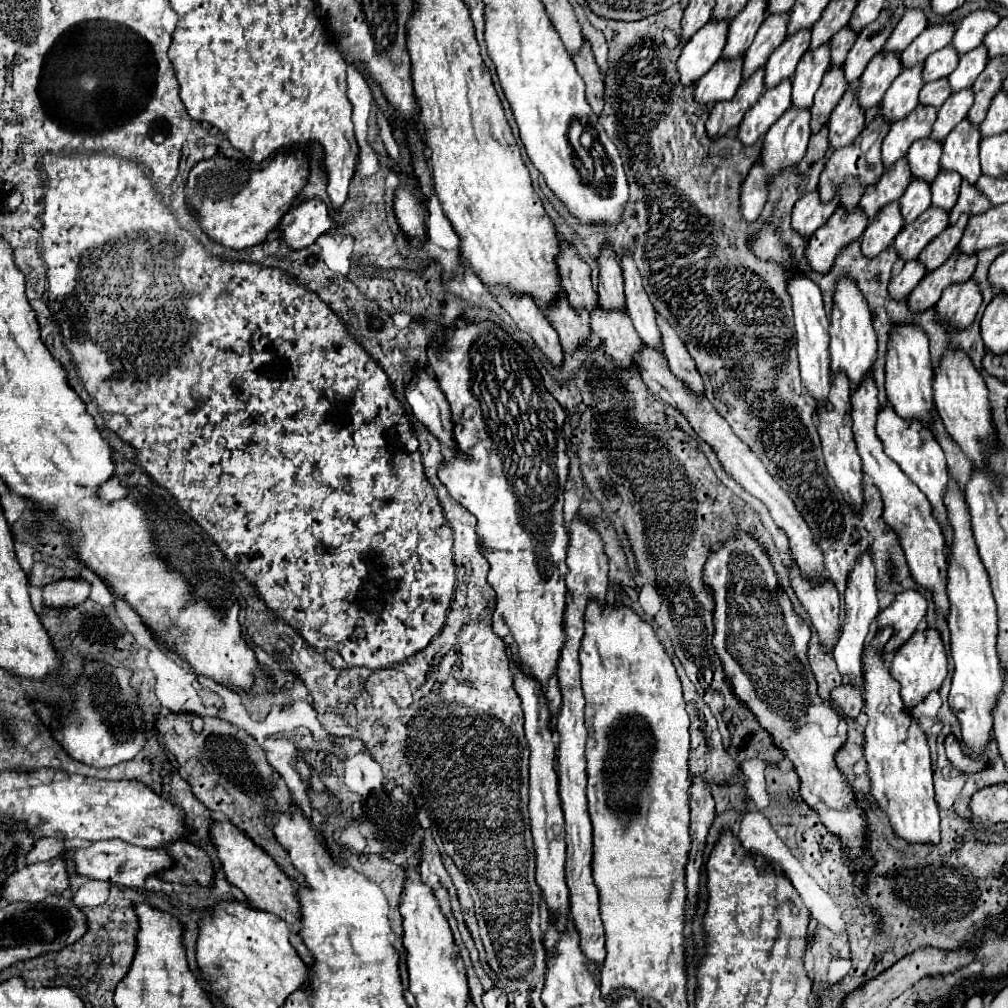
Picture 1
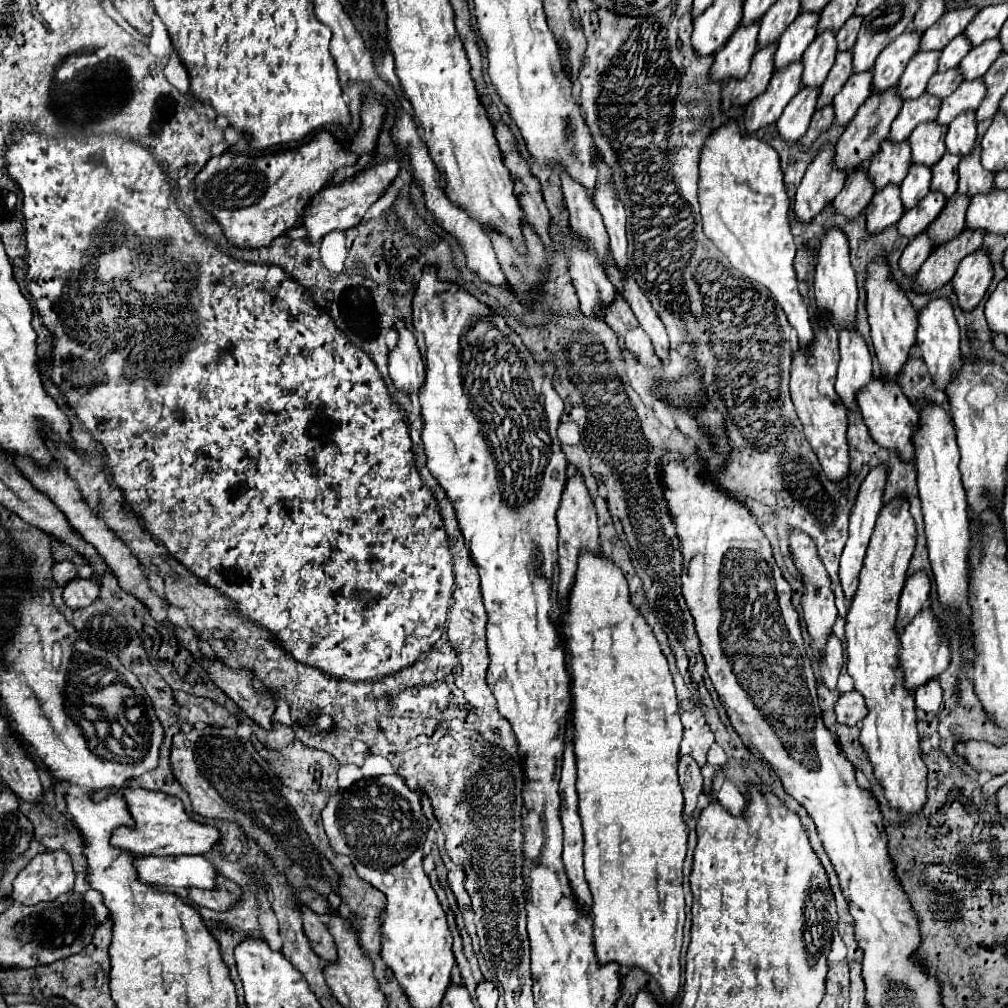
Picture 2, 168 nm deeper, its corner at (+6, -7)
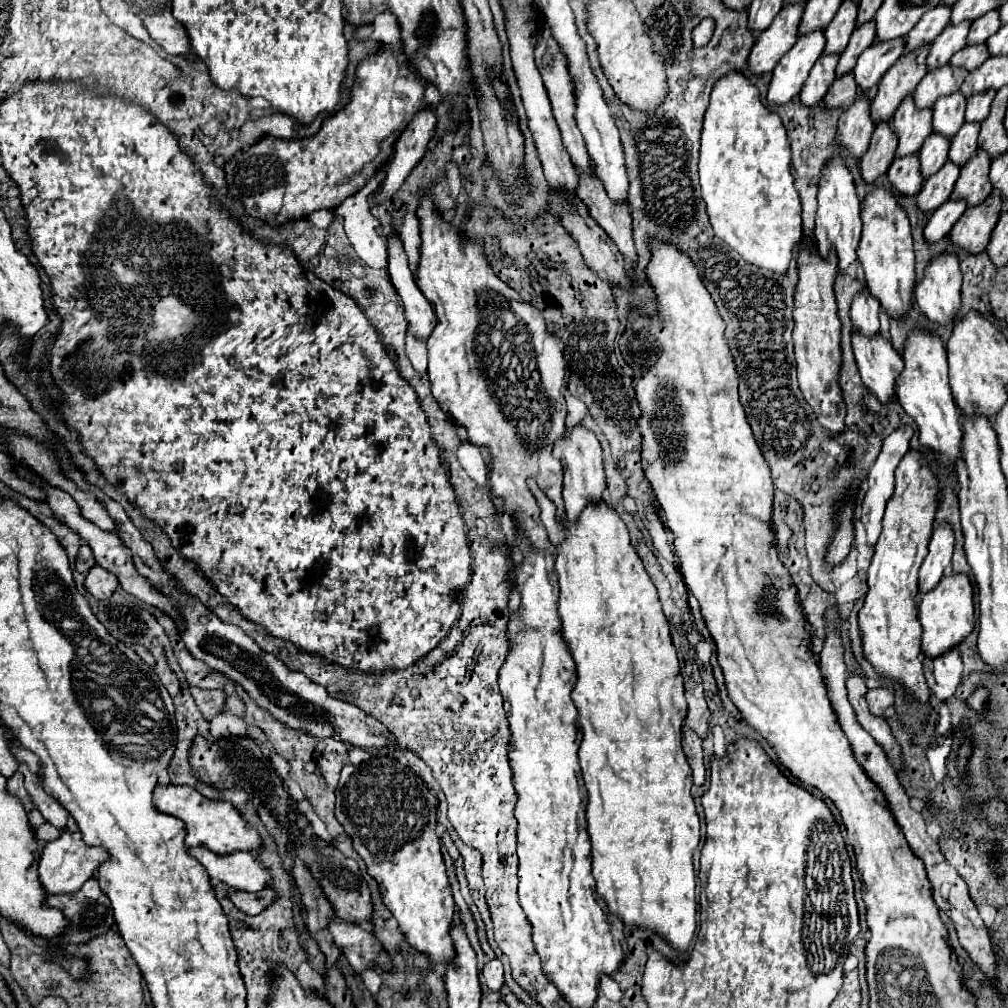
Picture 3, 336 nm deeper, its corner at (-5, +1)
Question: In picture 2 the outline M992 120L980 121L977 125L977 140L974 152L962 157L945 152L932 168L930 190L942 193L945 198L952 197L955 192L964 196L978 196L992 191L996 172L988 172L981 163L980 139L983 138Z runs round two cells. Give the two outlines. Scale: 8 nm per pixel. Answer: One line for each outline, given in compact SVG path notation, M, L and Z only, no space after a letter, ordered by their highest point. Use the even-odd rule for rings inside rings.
M992 120L978 122L974 152L971 152L970 156L962 157L958 165L957 192L969 198L989 193L994 188L996 172L988 172L988 169L983 168L980 157L980 139L983 138L991 123Z
M945 152L932 168L930 190L942 193L945 198L952 197L958 188L958 165L962 156Z

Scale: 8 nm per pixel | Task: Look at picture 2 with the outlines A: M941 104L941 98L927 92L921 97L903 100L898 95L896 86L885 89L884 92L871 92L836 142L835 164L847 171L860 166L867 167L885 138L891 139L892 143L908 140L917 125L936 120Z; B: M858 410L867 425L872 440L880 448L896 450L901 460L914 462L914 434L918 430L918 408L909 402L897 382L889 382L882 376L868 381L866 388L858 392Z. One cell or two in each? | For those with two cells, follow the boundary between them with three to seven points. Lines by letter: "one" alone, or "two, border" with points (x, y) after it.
A: two, border (904, 100), (900, 110), (890, 124), (888, 137)
B: one

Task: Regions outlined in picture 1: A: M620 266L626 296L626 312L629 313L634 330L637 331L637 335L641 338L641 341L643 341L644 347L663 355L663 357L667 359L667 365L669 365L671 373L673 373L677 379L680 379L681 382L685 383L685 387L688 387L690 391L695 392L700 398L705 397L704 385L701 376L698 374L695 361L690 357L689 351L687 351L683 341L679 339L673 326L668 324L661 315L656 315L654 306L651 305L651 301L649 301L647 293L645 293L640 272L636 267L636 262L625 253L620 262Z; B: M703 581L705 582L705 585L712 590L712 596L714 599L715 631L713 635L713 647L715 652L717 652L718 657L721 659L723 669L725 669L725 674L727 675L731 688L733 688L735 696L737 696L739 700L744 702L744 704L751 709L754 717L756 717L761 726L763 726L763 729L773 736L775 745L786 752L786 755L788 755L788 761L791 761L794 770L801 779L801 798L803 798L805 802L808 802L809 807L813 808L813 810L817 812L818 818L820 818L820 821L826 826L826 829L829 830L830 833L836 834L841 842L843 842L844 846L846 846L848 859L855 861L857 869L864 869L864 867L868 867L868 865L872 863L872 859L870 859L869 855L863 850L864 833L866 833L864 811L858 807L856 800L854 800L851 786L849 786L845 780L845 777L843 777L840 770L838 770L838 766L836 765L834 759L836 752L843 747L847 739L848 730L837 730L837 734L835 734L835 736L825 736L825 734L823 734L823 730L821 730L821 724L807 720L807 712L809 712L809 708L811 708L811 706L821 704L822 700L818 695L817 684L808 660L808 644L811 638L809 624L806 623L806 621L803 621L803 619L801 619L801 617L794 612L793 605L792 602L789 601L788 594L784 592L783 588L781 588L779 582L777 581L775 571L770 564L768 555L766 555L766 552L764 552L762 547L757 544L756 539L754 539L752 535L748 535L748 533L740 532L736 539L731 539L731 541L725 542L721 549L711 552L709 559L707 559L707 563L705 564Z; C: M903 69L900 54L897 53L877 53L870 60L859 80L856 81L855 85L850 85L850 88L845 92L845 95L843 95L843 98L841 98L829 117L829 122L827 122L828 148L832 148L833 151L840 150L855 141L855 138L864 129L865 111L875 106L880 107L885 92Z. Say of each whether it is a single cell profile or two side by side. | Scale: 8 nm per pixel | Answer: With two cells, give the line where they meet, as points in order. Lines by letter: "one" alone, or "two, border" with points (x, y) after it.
A: two, border (656, 315), (655, 321), (660, 331), (663, 355)
B: one
C: two, border (855, 85), (853, 87), (853, 94), (857, 104), (864, 111)

